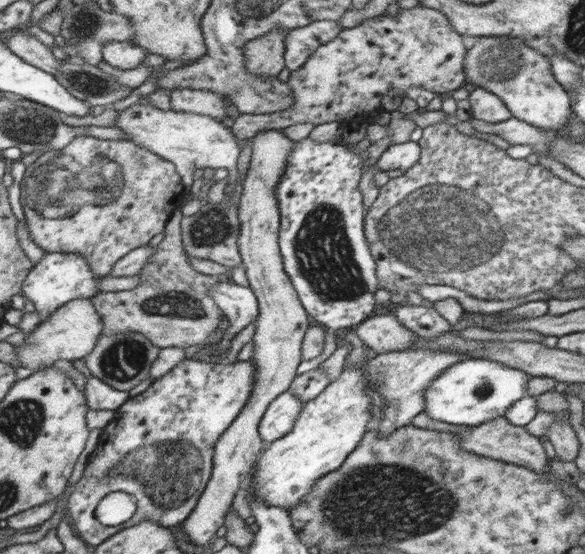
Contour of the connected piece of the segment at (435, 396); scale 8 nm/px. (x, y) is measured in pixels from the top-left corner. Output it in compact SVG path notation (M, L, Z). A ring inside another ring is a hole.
M468 359L444 370L426 390L425 412L450 425L479 426L504 415L505 410L527 395L527 375L517 368L483 359Z

